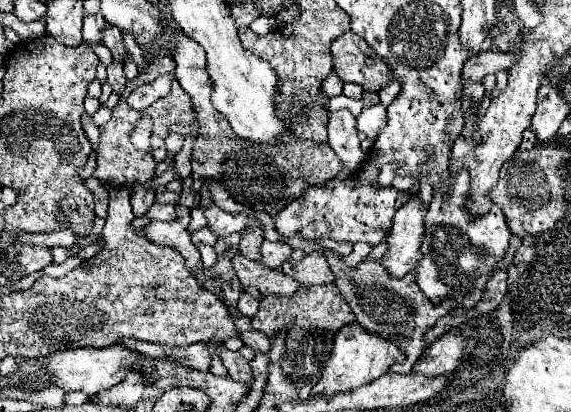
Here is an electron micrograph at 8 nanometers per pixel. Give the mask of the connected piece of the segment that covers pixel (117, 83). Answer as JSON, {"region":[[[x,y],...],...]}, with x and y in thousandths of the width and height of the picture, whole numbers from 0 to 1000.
{"region":[[[196,143],[196,153],[186,163],[189,172],[189,201],[196,206],[196,216],[203,226],[210,226],[221,206],[221,187],[217,187],[217,153],[210,143]]]}

